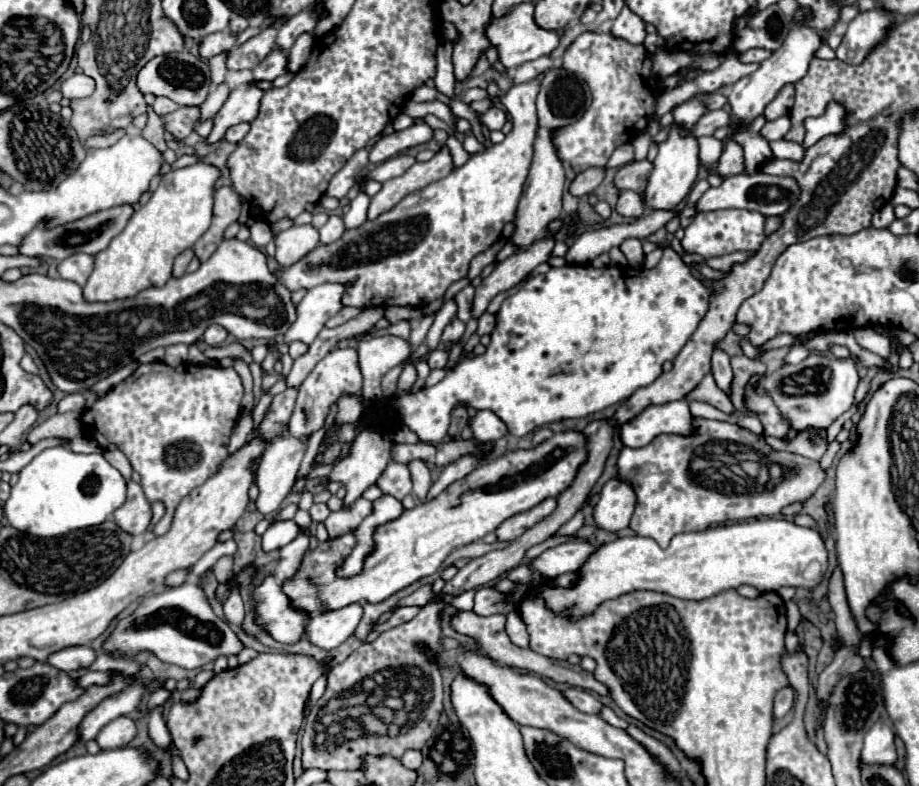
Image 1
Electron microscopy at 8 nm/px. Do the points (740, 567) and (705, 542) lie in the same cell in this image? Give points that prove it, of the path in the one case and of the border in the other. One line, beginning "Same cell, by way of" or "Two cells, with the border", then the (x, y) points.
Same cell, by way of (722, 567)

